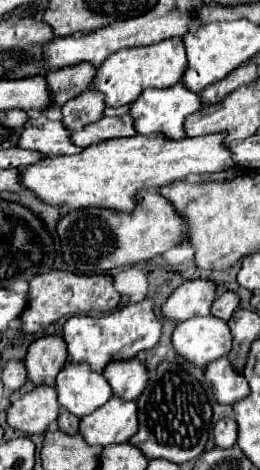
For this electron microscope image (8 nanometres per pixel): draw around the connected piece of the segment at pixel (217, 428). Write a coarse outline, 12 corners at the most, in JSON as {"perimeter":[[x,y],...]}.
{"perimeter":[[220,419],[214,425],[214,445],[236,443],[236,421]]}

